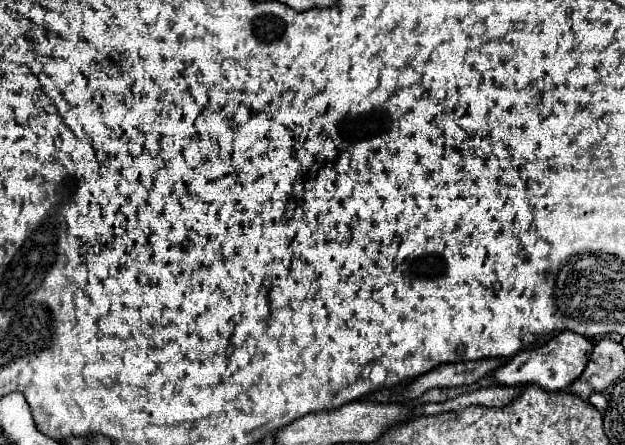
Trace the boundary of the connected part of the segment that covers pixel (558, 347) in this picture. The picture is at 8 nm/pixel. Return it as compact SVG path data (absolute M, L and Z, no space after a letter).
M564 330L558 336L554 336L550 342L546 342L544 346L540 346L536 350L524 350L524 352L518 352L518 356L512 356L508 364L504 364L502 368L498 368L494 372L494 380L502 386L536 384L550 392L566 390L584 372L592 350L594 350L594 342L590 342L588 338L584 338L576 332Z

